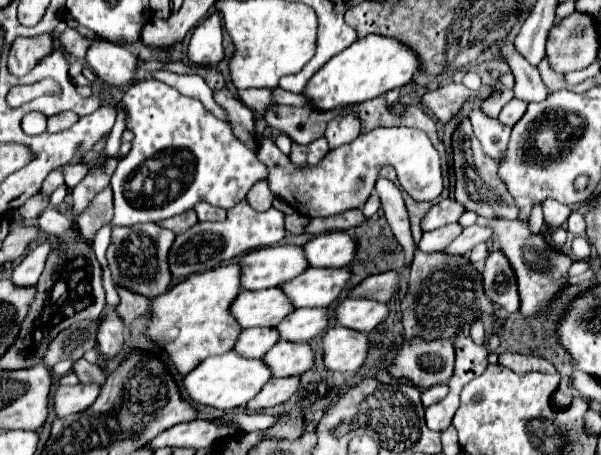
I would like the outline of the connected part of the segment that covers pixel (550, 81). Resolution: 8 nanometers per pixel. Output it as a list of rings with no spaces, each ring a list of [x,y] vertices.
[[[543,58],[537,68],[539,68],[539,74],[541,74],[545,86],[547,86],[551,92],[557,92],[557,90],[561,90],[561,88],[571,88],[571,84],[565,80],[563,74],[553,72],[553,68],[549,66],[549,60],[547,60],[547,58]]]

